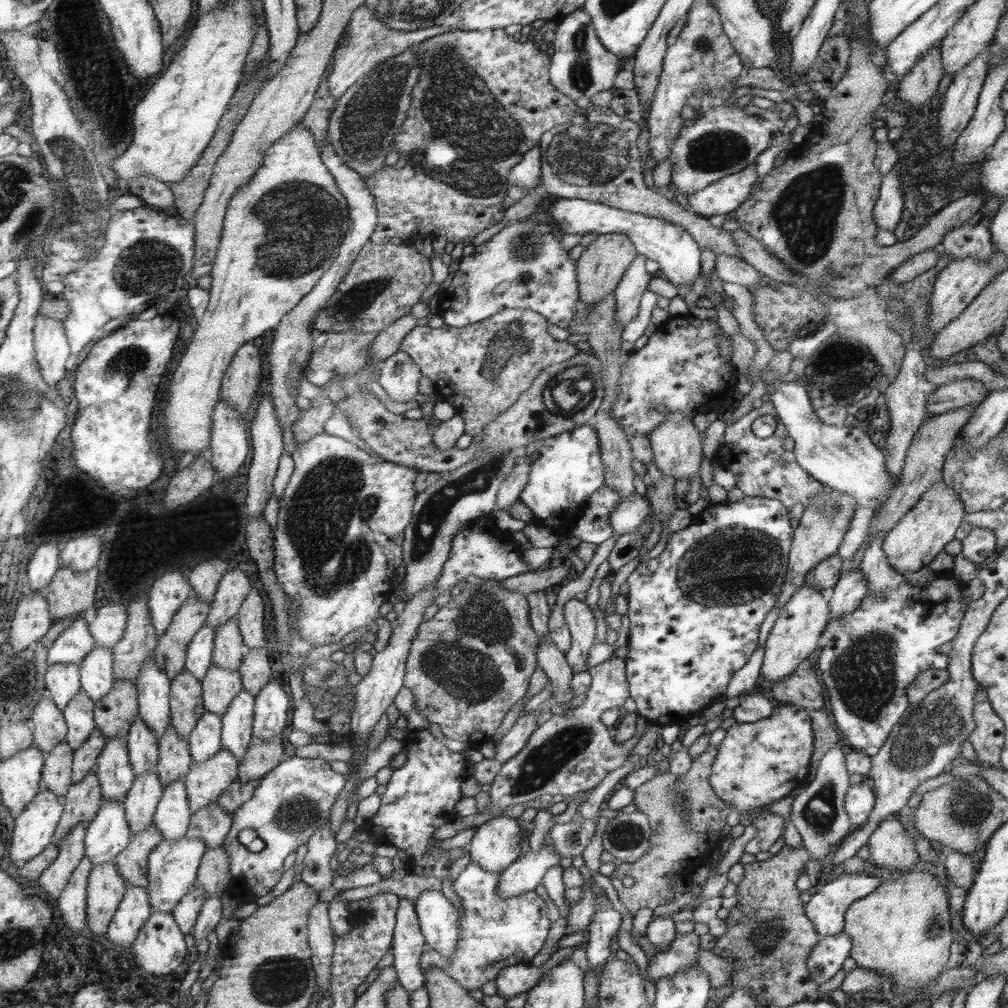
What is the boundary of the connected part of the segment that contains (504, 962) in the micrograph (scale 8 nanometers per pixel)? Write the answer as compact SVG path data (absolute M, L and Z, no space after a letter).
M476 862L468 863L453 881L453 888L460 896L459 942L455 954L443 956L434 948L425 947L421 954L421 969L425 974L432 967L442 969L448 976L468 991L481 989L486 982L496 980L504 967L532 963L532 959L546 942L551 922L546 901L529 893L503 898L497 893L501 872L488 872Z

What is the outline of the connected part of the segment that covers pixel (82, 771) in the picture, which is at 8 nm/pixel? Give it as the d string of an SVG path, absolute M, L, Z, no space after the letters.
M96 728L82 746L73 751L74 782L84 780L91 775L98 766L98 756L102 753L103 746L107 743L107 738Z

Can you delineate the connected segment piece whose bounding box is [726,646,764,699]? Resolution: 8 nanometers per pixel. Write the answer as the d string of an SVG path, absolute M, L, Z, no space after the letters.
M759 647L754 651L748 663L730 679L726 687L726 698L741 697L750 692L754 692L756 681L761 674L764 658L764 648Z

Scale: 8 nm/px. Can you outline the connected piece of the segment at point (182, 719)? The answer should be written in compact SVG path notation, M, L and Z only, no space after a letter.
M186 668L171 681L169 707L171 725L180 738L187 740L203 718L206 706L201 682Z

